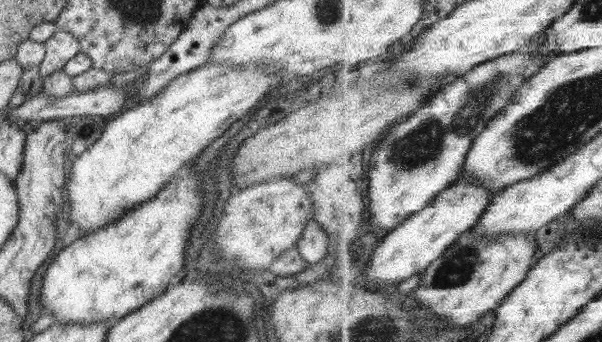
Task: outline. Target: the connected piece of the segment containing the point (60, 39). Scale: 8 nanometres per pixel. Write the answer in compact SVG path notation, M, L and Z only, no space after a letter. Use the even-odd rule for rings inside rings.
M56 29L56 32L43 42L45 53L38 65L41 80L55 70L61 70L66 61L78 54L80 50L79 40L70 32Z

